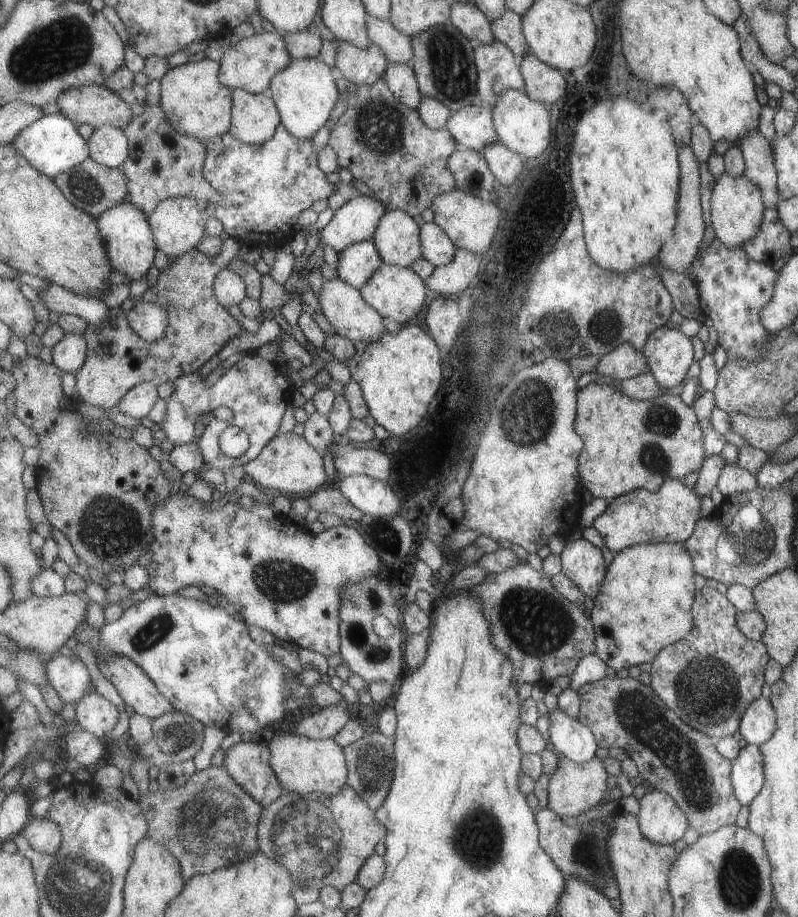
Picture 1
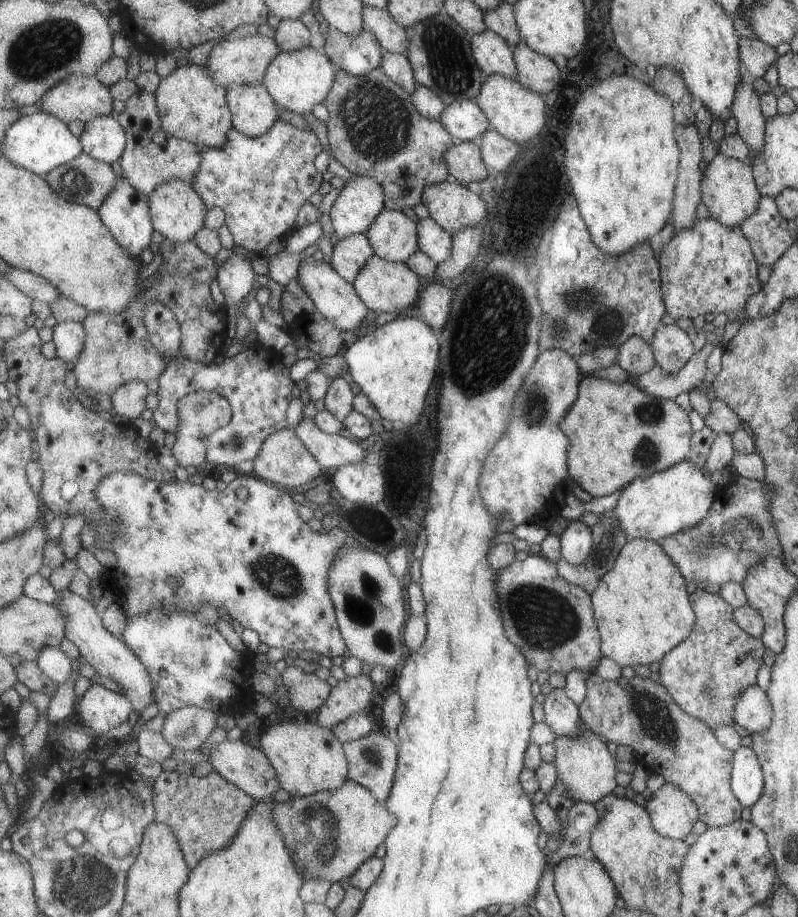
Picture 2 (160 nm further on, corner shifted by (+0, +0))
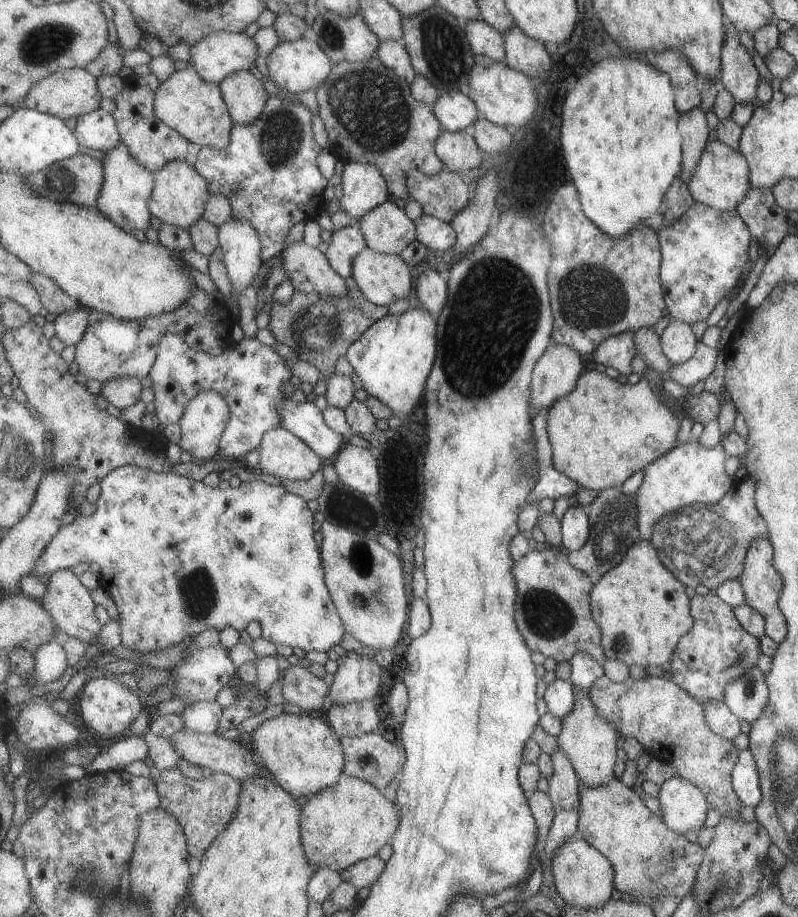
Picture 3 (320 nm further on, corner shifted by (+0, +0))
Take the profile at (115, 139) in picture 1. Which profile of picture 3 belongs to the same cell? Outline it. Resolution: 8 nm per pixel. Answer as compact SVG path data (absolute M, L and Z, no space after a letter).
M97 109L77 119L75 132L81 146L107 153L121 144L118 122L112 113Z

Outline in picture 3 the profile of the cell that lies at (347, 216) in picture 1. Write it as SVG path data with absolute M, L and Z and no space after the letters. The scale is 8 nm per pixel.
M350 162L345 164L341 175L344 196L339 204L345 214L358 221L391 198L388 180L375 164Z

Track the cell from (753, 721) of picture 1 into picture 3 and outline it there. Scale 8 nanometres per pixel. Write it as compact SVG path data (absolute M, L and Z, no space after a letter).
M755 665L725 690L724 704L737 720L751 723L761 716L768 702L764 674Z

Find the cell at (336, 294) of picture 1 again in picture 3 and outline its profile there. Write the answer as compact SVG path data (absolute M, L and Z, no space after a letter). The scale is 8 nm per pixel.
M303 241L285 247L281 263L297 291L327 297L346 297L349 286L330 263L326 253Z

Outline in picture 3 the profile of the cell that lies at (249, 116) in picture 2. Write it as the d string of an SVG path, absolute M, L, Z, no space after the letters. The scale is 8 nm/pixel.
M245 69L227 76L219 85L234 122L242 125L254 123L270 98L262 80Z

